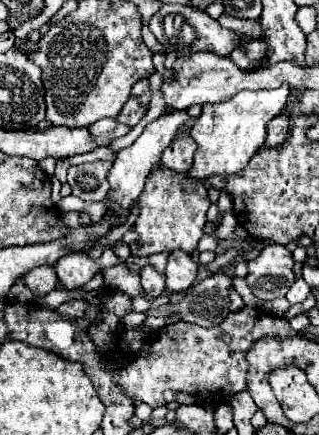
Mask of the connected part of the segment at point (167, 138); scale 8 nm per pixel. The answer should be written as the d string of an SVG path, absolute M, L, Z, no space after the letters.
M171 112L169 116L161 116L157 118L155 122L149 122L147 128L143 130L143 134L129 146L129 148L123 148L117 152L115 160L113 160L113 168L109 170L107 174L107 180L109 180L109 194L107 194L107 202L113 202L113 204L119 204L121 208L129 208L133 206L133 202L139 198L139 194L143 192L143 186L145 186L145 178L149 176L151 168L159 166L159 160L161 160L161 154L163 150L171 144L171 140L175 138L177 134L177 128L181 124L185 124L189 120L187 112Z

